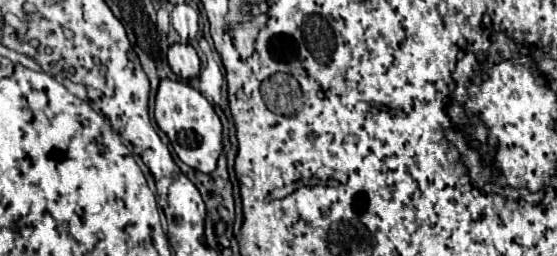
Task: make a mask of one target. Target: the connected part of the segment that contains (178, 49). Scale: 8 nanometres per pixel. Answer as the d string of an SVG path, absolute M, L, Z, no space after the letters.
M171 44L167 50L167 60L169 60L171 70L181 80L189 80L189 78L197 76L201 70L199 56L191 44Z

